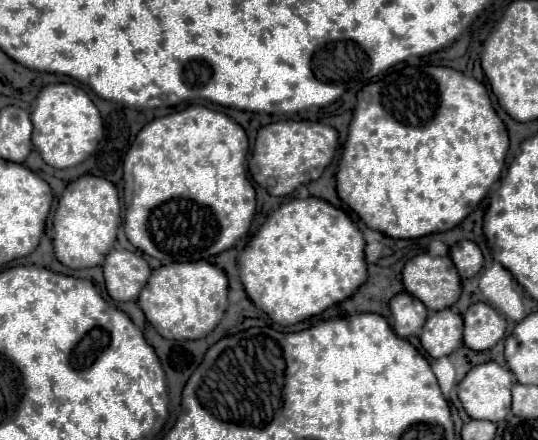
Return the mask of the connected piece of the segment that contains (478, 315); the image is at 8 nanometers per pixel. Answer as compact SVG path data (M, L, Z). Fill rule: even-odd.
M474 303L464 313L464 345L472 351L494 347L506 333L506 321L486 303Z

